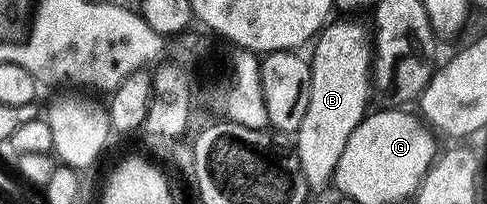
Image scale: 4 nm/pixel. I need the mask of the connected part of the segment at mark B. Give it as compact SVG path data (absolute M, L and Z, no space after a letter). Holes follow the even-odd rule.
M329 21L311 47L309 100L301 126L294 133L294 153L300 162L300 171L304 173L304 181L312 188L326 184L328 186L333 181L335 166L350 140L350 132L358 128L358 124L370 110L368 90L370 94L369 75L372 73L374 50L371 45L362 47L361 58L352 51L352 34L359 30L360 26L356 22ZM359 62L364 74L352 75Z

